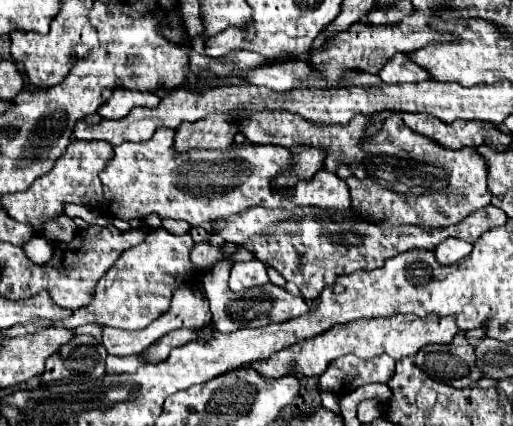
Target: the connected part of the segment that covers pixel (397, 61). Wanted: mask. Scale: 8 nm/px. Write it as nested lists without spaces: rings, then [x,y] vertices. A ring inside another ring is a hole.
[[[395,55],[391,63],[387,63],[379,73],[383,83],[403,83],[403,81],[427,81],[427,71],[421,71],[421,67],[415,67],[407,55]]]

